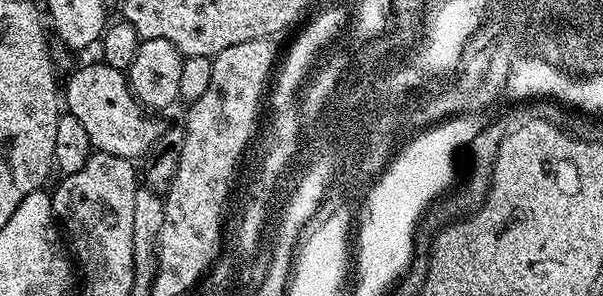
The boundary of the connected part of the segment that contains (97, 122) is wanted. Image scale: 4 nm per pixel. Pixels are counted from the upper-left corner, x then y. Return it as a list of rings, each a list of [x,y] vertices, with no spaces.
[[[102,60],[74,71],[68,78],[68,87],[63,87],[62,98],[67,113],[73,114],[86,128],[93,151],[136,160],[139,154],[151,151],[162,133],[162,125],[156,119],[159,117],[146,112],[133,96],[125,71],[110,68]]]

